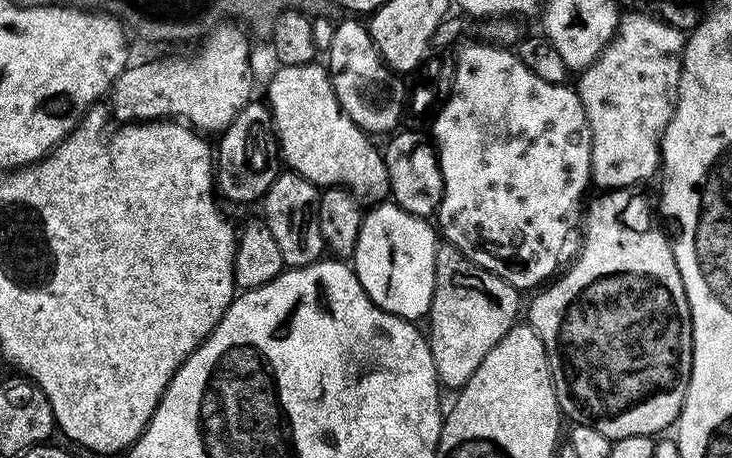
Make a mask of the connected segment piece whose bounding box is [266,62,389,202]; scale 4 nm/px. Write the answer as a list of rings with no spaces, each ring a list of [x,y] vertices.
[[[323,63],[290,64],[277,67],[268,84],[267,103],[272,113],[274,136],[283,163],[302,178],[317,186],[343,186],[361,201],[380,202],[389,195],[389,177],[385,153],[371,144],[369,133],[359,128],[340,108],[334,86]]]

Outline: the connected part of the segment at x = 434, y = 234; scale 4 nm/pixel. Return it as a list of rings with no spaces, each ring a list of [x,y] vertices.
[[[380,202],[371,213],[365,215],[360,233],[358,246],[350,258],[358,282],[364,287],[364,293],[379,306],[383,312],[389,312],[409,322],[427,317],[432,305],[434,294],[434,262],[438,247],[438,232],[427,219],[408,213],[393,202]]]

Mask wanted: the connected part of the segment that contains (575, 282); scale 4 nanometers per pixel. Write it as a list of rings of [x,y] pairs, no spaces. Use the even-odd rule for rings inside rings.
[[[614,188],[600,194],[600,197],[593,202],[592,209],[589,212],[587,209],[588,229],[584,232],[584,245],[581,246],[576,261],[569,266],[568,273],[561,280],[553,279],[547,286],[541,287],[535,293],[537,296],[533,298],[532,305],[529,308],[527,305],[526,308],[527,323],[532,325],[532,329],[536,331],[538,338],[542,338],[542,342],[546,346],[552,381],[556,387],[556,397],[561,413],[567,419],[569,416],[573,425],[590,426],[594,430],[598,430],[598,434],[606,434],[606,438],[611,441],[634,438],[634,434],[655,437],[660,434],[656,432],[662,431],[663,428],[671,429],[677,418],[680,417],[682,402],[692,373],[692,315],[682,282],[682,274],[678,270],[678,262],[672,253],[669,233],[665,231],[658,219],[653,197],[651,200],[646,193],[640,191],[644,190]]]

